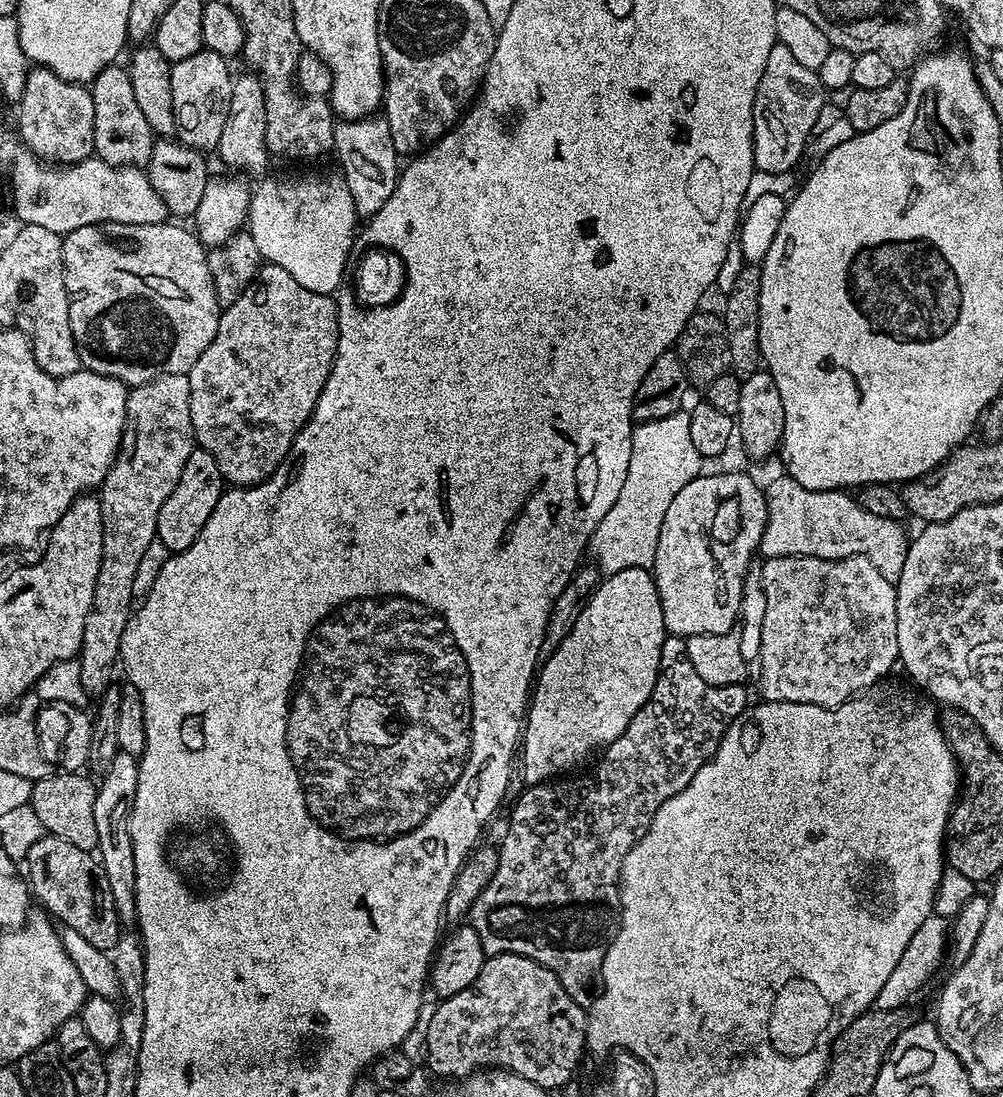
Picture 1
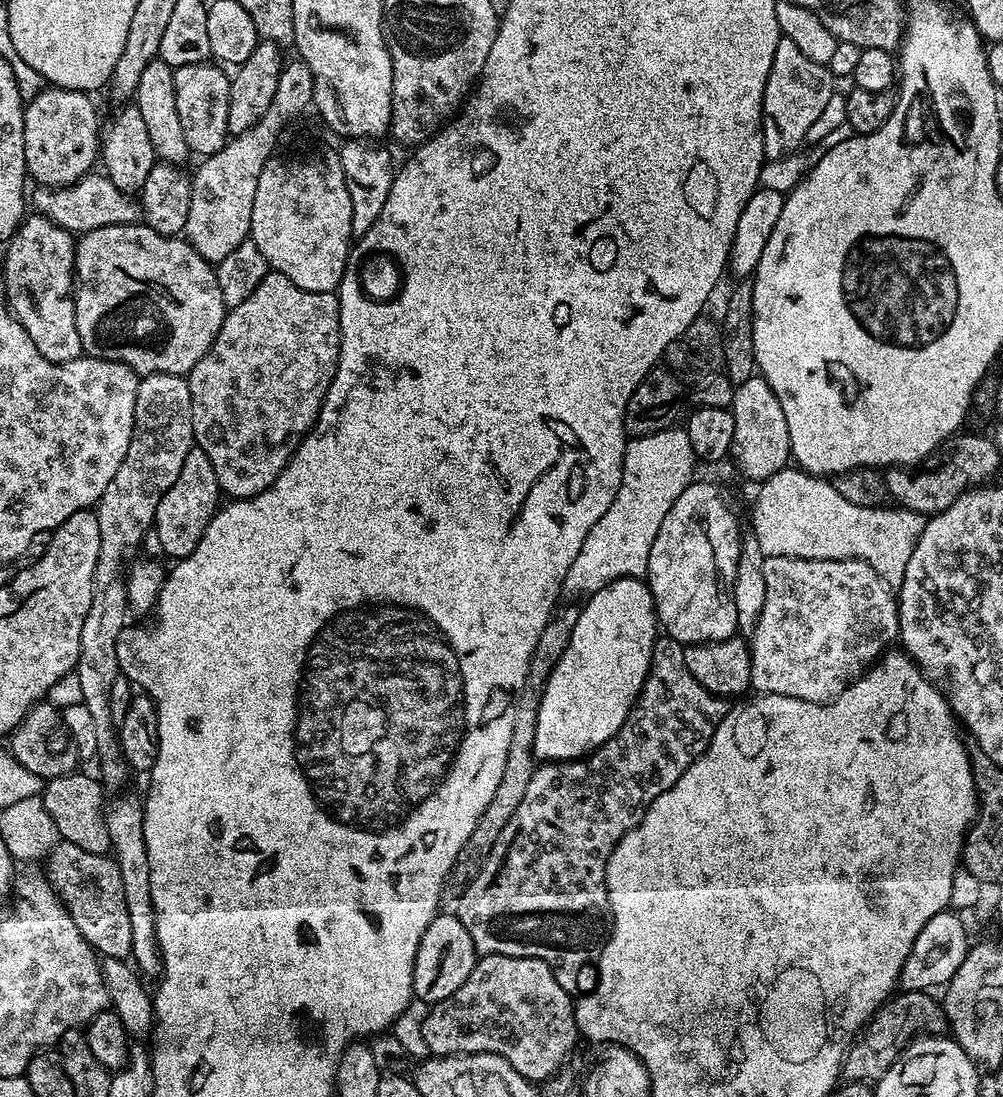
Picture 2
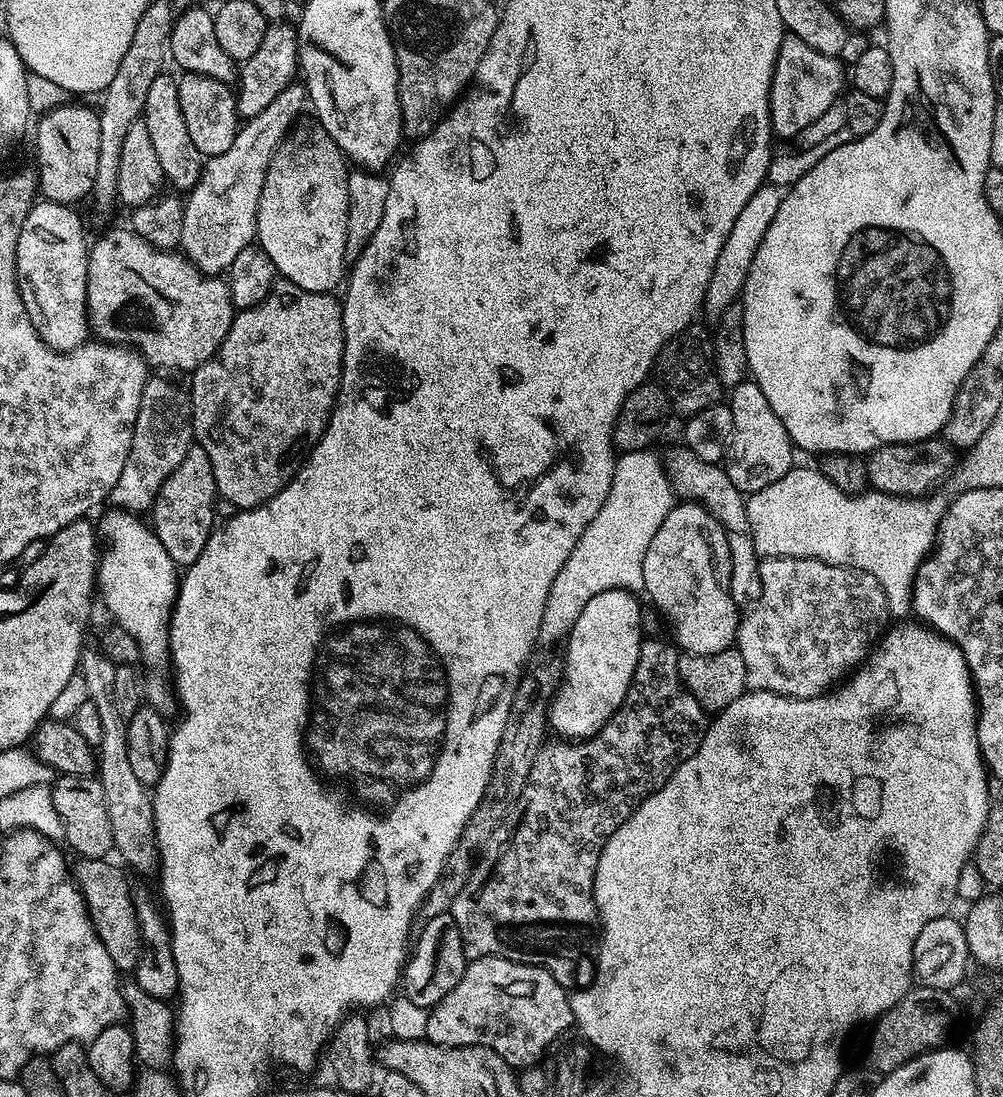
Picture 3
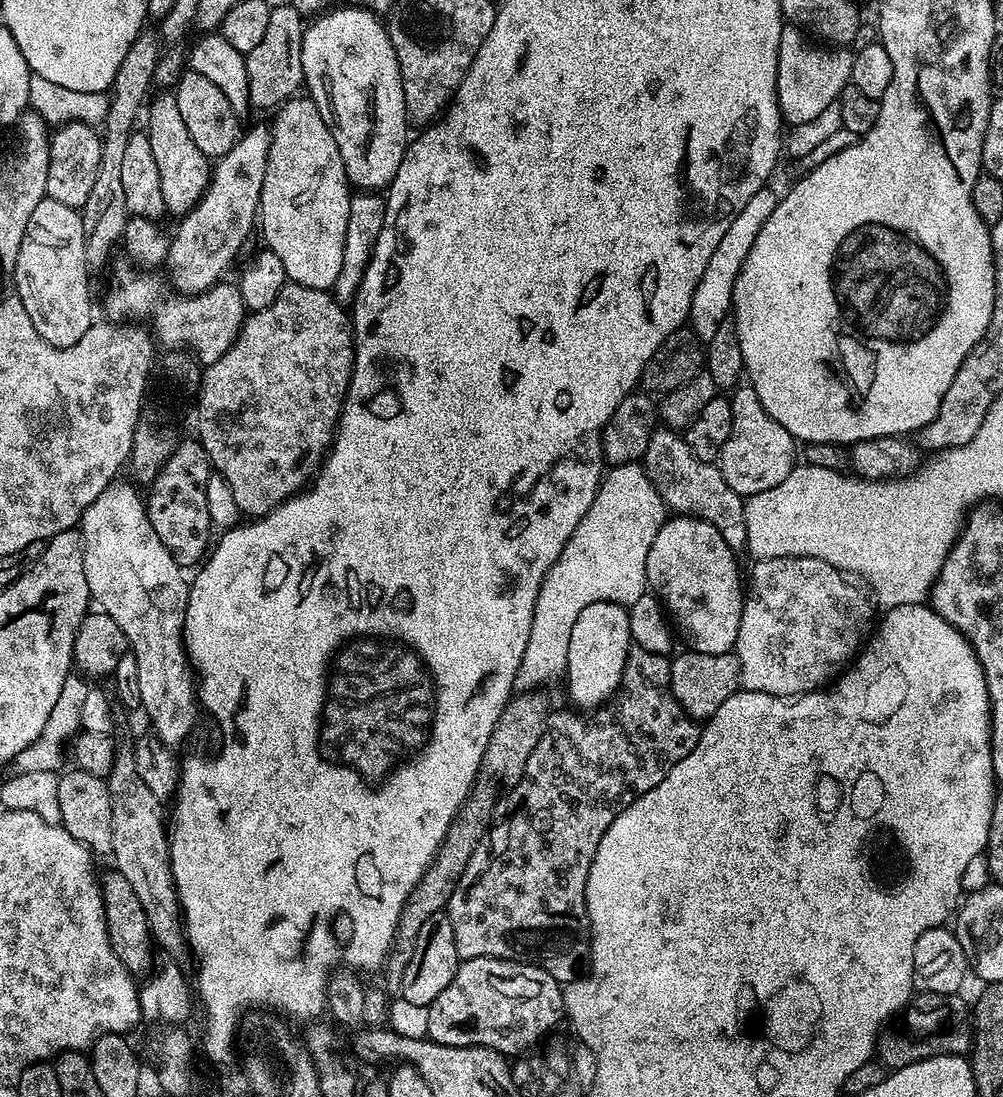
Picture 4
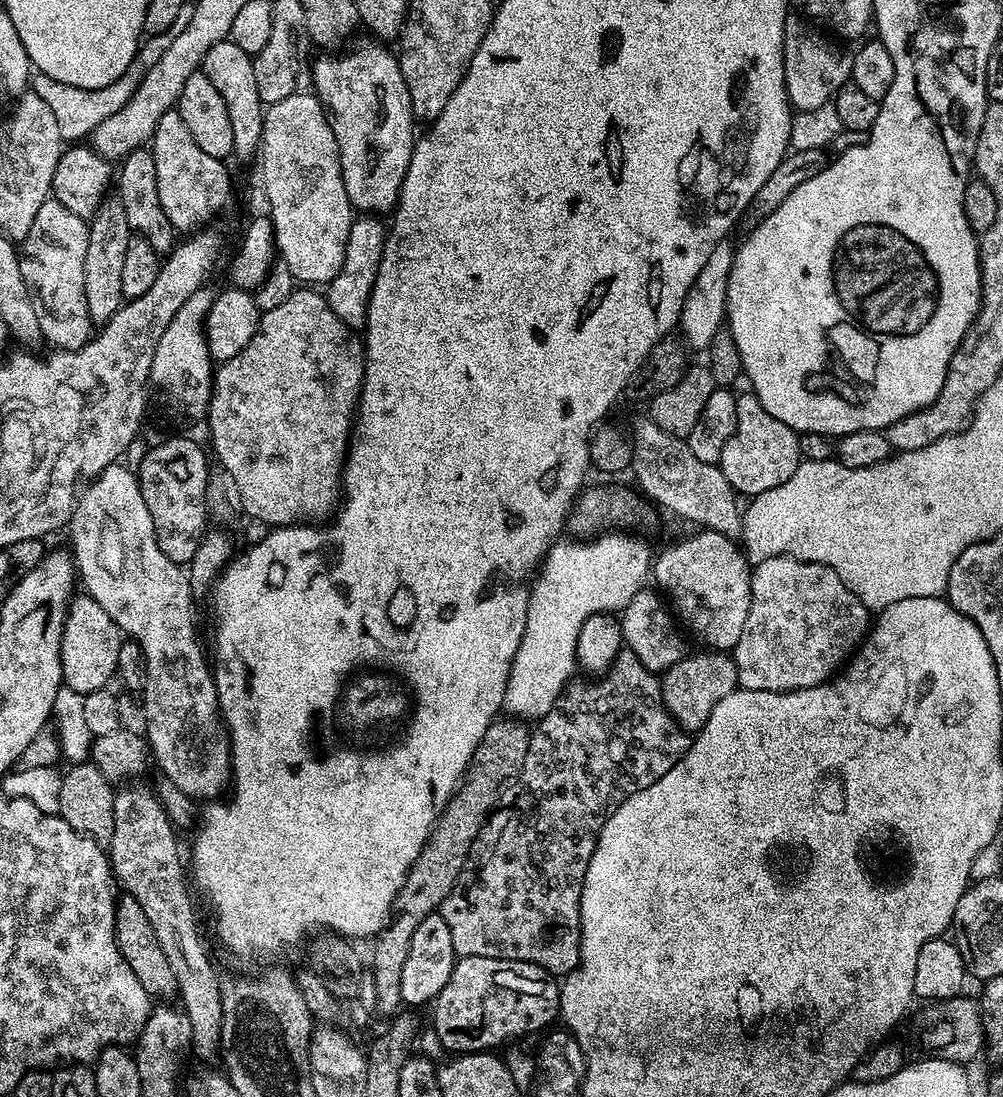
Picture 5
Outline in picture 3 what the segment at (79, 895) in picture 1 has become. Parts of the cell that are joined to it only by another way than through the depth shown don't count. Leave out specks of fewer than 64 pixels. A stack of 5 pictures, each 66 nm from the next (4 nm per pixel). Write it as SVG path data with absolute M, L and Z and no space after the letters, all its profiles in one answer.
M108 858L77 859L75 861L77 864L74 864L74 879L76 887L84 896L84 904L88 907L88 917L92 919L94 930L98 938L102 938L102 946L106 946L106 954L110 954L117 970L127 974L135 969L138 962L140 927L133 885L128 885L128 880L124 877L125 869L119 863L111 864L110 861Z

